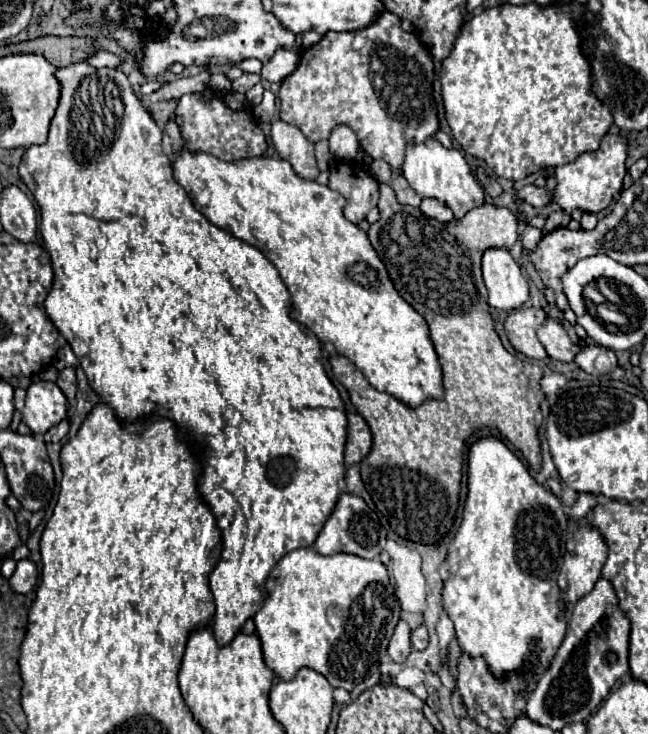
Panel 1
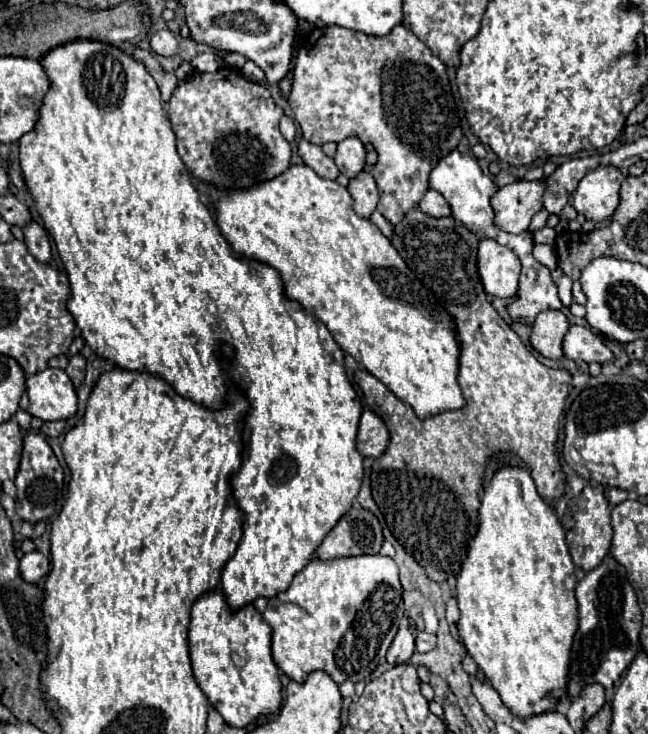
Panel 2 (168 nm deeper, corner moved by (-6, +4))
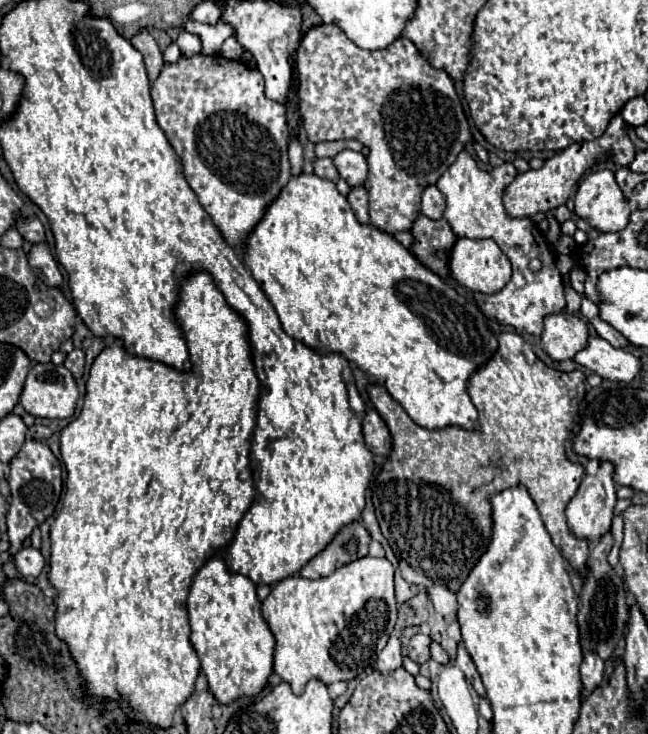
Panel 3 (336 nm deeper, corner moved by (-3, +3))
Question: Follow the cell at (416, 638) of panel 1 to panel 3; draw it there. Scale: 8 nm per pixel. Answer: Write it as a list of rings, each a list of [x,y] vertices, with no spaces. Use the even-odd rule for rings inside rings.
[[[422,633],[414,635],[406,645],[406,653],[414,663],[426,663],[430,659],[430,637]]]

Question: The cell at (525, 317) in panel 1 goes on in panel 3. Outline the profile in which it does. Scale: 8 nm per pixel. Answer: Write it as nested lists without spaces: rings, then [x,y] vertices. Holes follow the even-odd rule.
[[[572,313],[550,315],[544,321],[542,347],[554,361],[572,359],[588,343],[588,325]]]

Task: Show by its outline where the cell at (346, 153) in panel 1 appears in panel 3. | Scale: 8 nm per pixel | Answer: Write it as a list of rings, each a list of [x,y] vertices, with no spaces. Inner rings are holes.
[[[344,149],[334,157],[334,165],[340,173],[340,177],[354,189],[354,187],[362,187],[366,183],[368,177],[368,165],[366,165],[366,157],[362,153]]]

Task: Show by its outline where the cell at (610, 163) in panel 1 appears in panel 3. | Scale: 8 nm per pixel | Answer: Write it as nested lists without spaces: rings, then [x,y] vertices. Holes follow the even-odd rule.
[[[596,169],[590,171],[578,185],[576,191],[576,215],[580,215],[590,227],[602,231],[602,233],[614,233],[614,231],[622,231],[628,225],[630,219],[630,205],[624,201],[624,195],[614,179],[614,171],[610,169]]]

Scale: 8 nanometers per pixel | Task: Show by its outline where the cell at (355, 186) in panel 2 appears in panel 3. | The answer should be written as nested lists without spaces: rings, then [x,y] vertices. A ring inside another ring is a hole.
[[[358,187],[358,189],[352,189],[348,193],[348,201],[356,213],[356,219],[360,223],[370,223],[370,217],[368,217],[368,191],[366,187]]]

